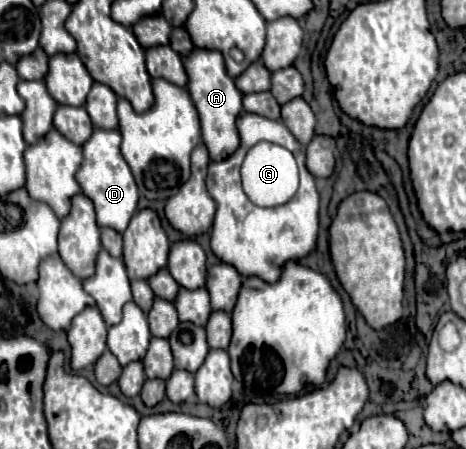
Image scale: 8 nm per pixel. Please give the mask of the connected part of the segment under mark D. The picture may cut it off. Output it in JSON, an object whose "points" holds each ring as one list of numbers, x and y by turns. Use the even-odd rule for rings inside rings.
{"points":[[96,128,94,134,90,136,90,142,82,146,84,160,76,172,76,180,82,186,82,192,94,202,98,226,100,228,108,226,108,228,114,228,116,232,124,232,128,228,130,218,138,210,138,198,140,198,130,166,120,154,120,142,122,142,122,136,118,130]]}

